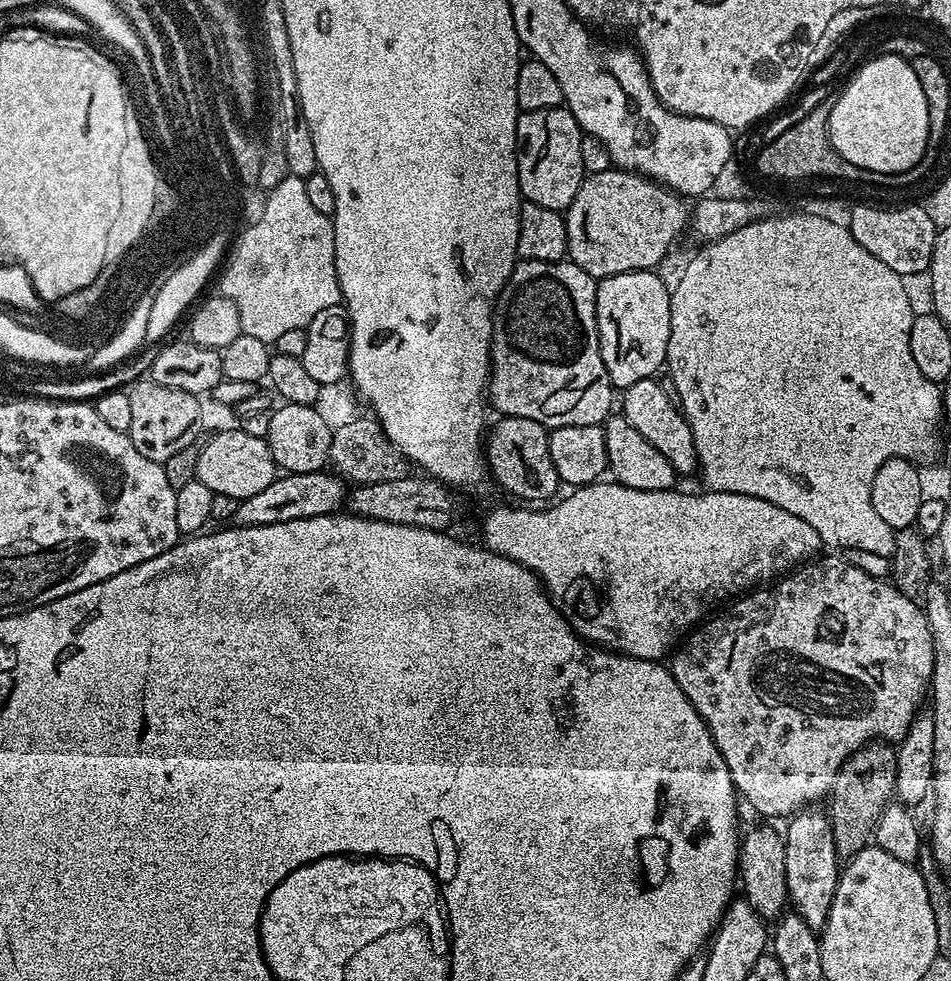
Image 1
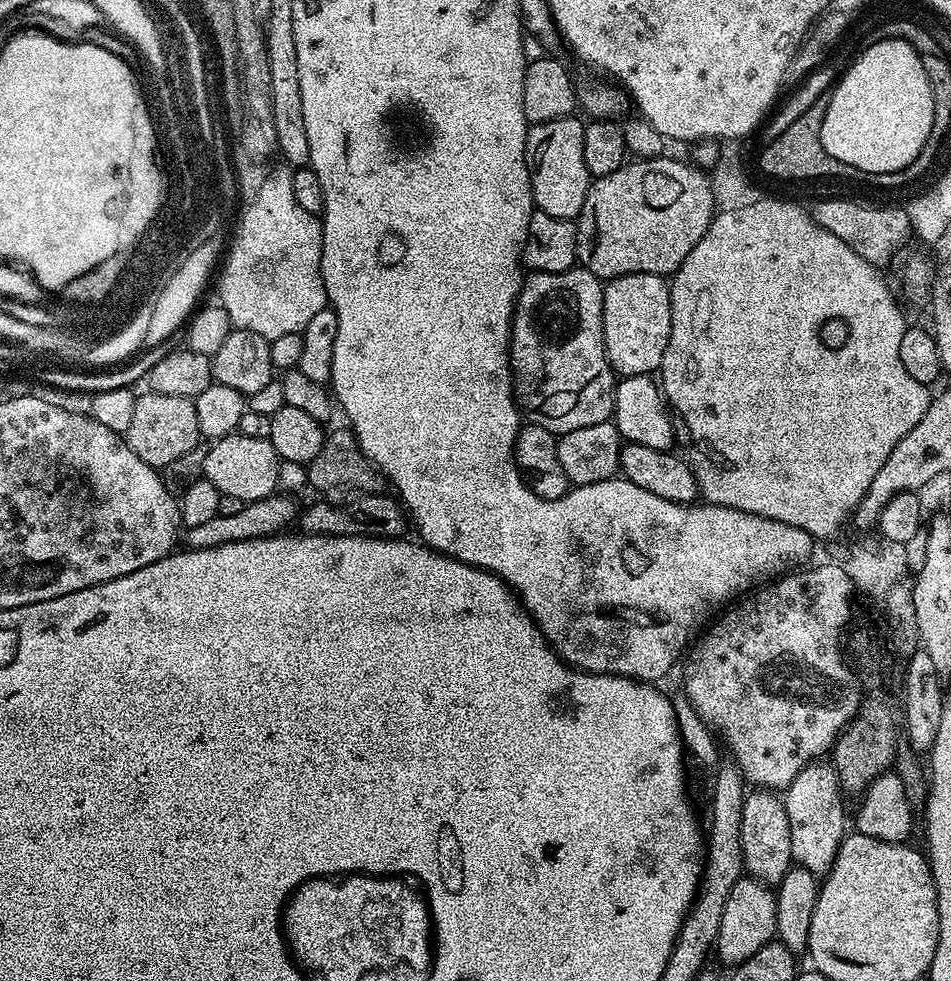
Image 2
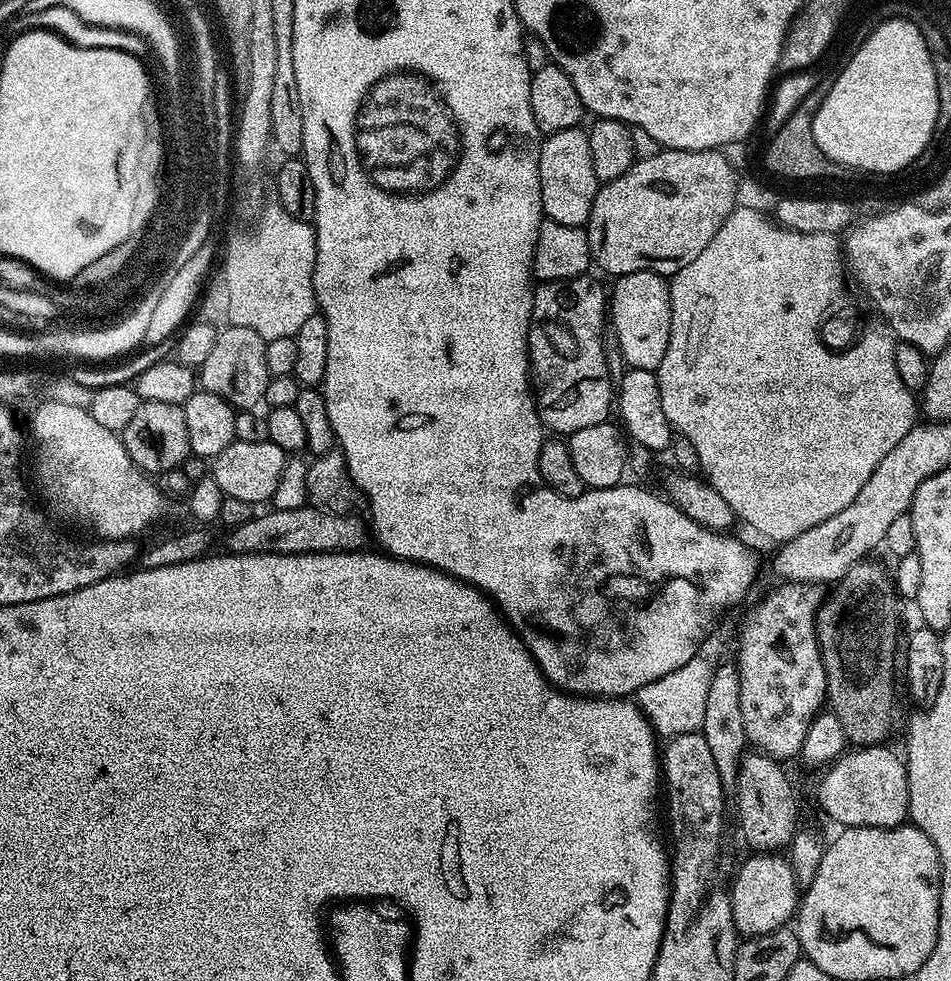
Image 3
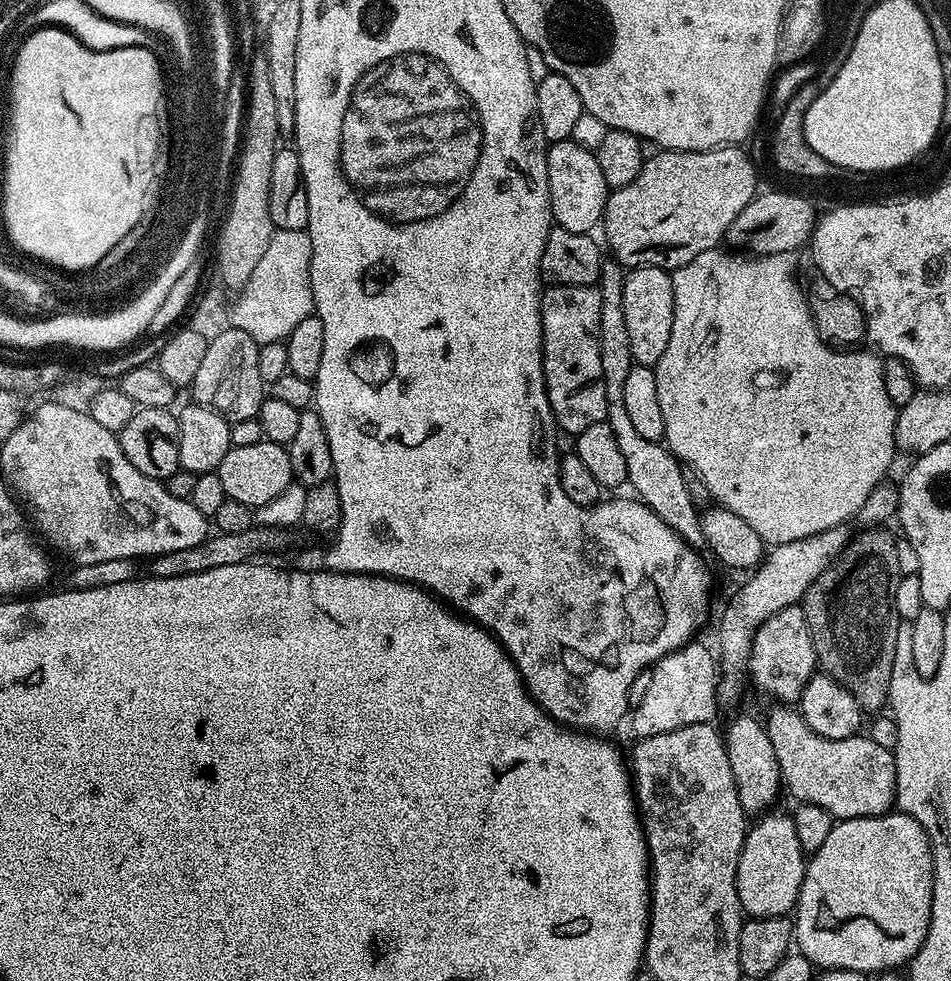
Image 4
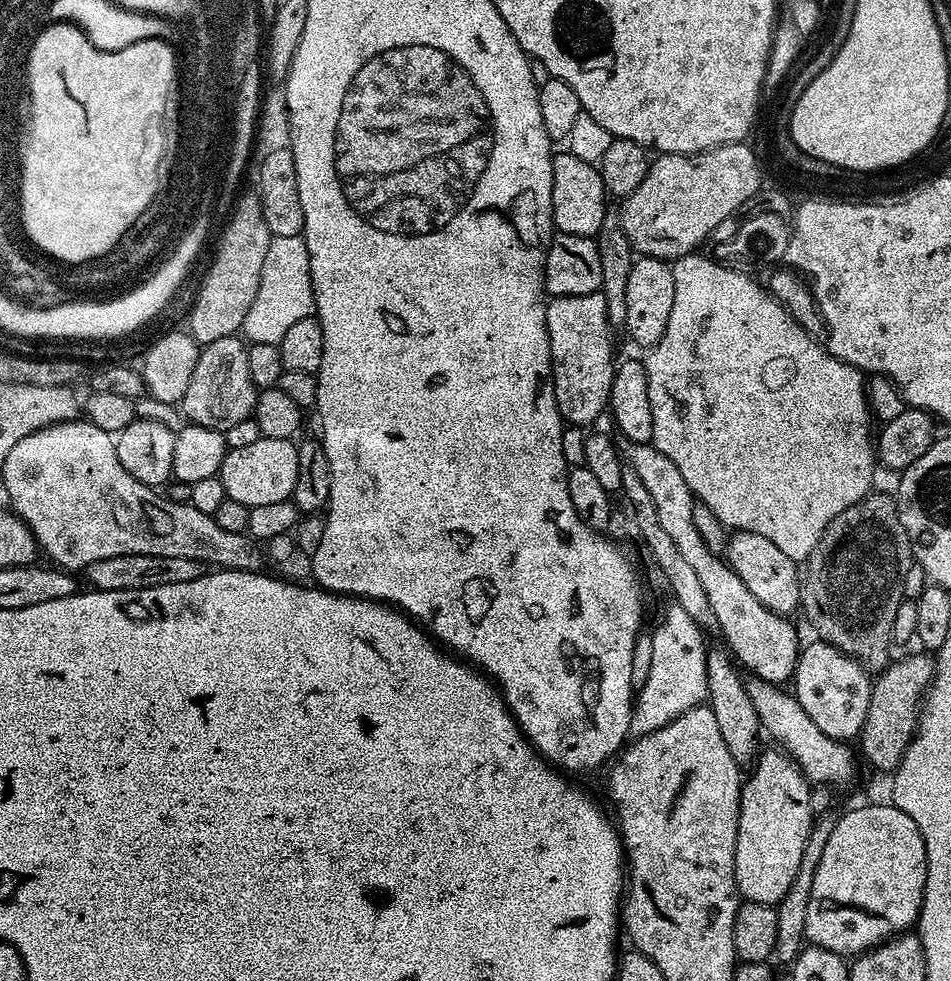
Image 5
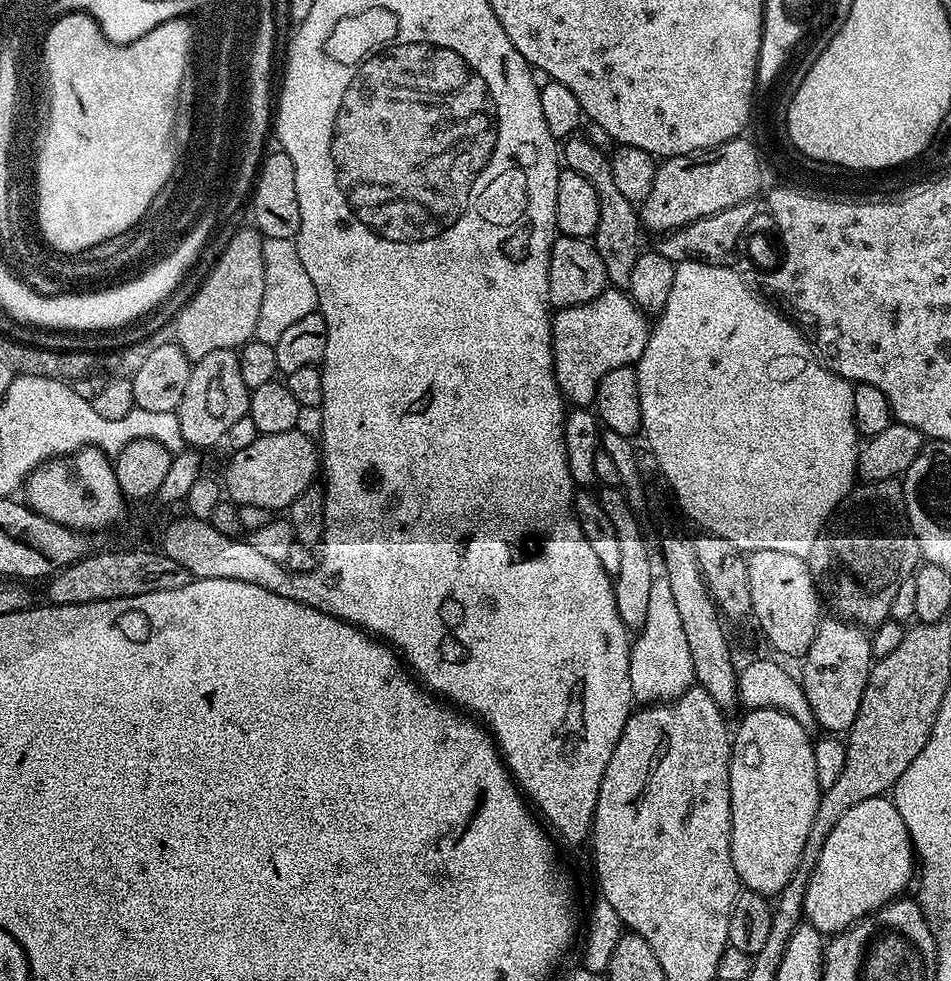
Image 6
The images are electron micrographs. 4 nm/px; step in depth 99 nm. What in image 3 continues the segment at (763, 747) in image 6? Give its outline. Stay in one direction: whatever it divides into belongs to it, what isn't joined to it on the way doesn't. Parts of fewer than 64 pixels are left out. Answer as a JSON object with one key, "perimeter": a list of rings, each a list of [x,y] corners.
{"perimeter":[[[752,854],[730,880],[732,921],[741,937],[761,936],[785,927],[798,911],[798,885],[789,861],[780,854]]]}

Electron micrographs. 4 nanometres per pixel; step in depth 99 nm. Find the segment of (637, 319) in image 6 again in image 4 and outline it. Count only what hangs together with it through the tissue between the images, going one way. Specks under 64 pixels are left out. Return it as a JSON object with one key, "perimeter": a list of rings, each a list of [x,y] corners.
{"perimeter":[[[553,284],[545,287],[540,297],[544,381],[552,419],[561,433],[575,434],[608,418],[602,354],[598,354],[601,310],[600,289],[590,284]]]}

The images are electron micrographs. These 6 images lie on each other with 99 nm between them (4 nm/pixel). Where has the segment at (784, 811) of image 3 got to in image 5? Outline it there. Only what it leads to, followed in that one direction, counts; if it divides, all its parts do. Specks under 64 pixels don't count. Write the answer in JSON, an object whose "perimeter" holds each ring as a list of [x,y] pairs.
{"perimeter":[[[712,646],[707,649],[705,658],[706,686],[708,687],[706,704],[712,709],[714,719],[718,722],[718,730],[722,730],[726,750],[730,750],[730,754],[736,759],[737,764],[744,766],[757,755],[758,749],[761,747],[762,729],[758,714],[755,713],[754,705],[747,693],[745,679],[741,679],[736,673],[737,665],[734,663],[733,657],[723,647],[720,648]]]}

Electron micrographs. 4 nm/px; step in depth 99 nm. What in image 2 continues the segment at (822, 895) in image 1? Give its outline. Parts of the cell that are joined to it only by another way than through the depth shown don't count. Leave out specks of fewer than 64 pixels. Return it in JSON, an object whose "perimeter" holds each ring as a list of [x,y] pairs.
{"perimeter":[[[813,762],[806,765],[798,778],[794,778],[794,782],[790,782],[790,786],[782,792],[786,818],[790,818],[792,859],[797,865],[812,871],[817,878],[828,875],[846,835],[843,798],[845,799],[840,778],[836,775],[836,766],[831,762]]]}

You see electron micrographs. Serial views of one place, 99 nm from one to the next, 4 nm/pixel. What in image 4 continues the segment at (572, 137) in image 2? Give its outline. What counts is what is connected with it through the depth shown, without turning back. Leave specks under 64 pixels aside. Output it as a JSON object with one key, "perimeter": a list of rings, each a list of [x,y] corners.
{"perimeter":[[[575,139],[558,140],[548,145],[546,174],[552,203],[552,219],[555,227],[570,230],[570,234],[592,234],[601,227],[608,201],[609,186],[602,176],[598,158],[590,147],[583,148]]]}

